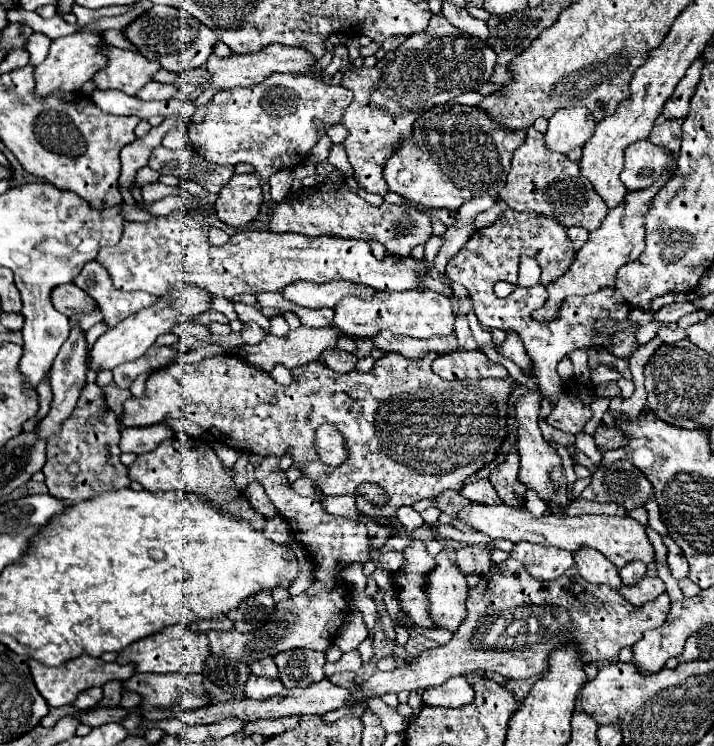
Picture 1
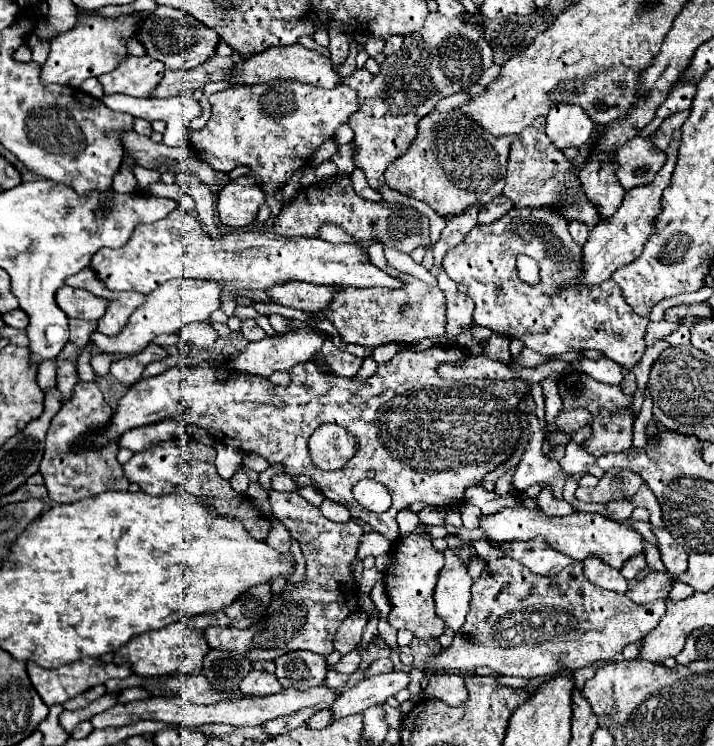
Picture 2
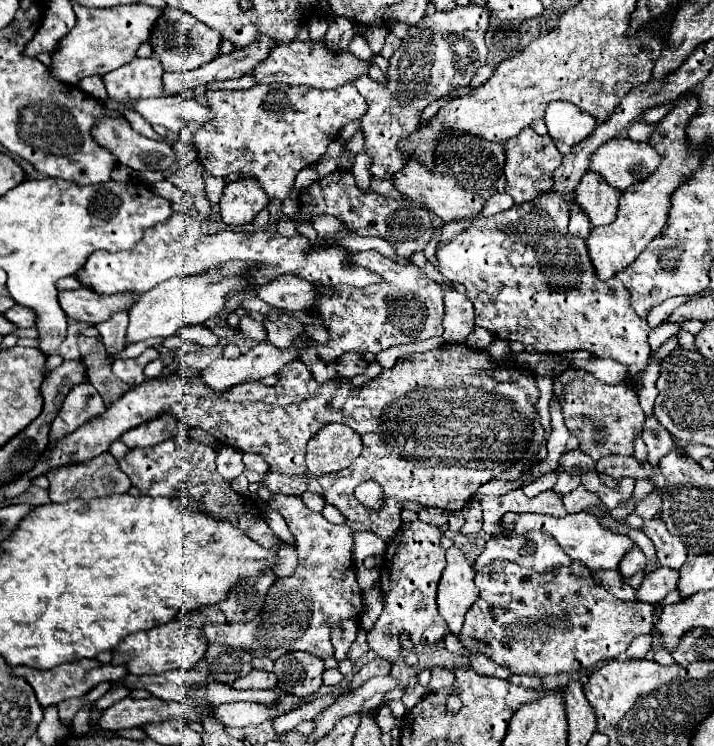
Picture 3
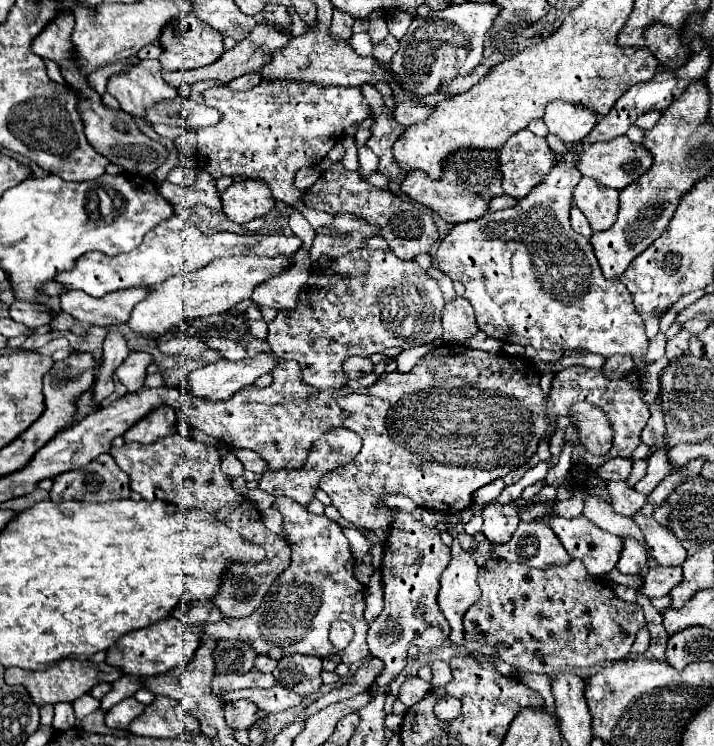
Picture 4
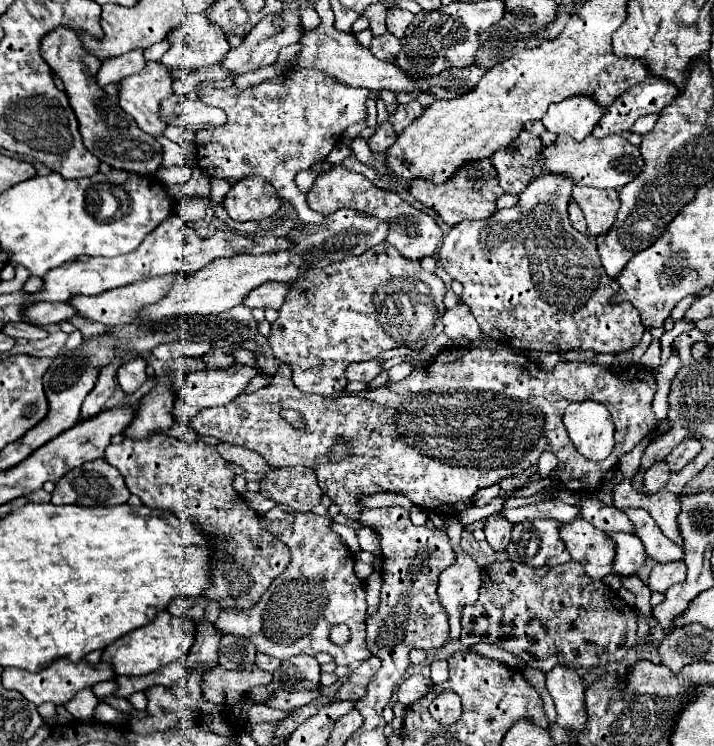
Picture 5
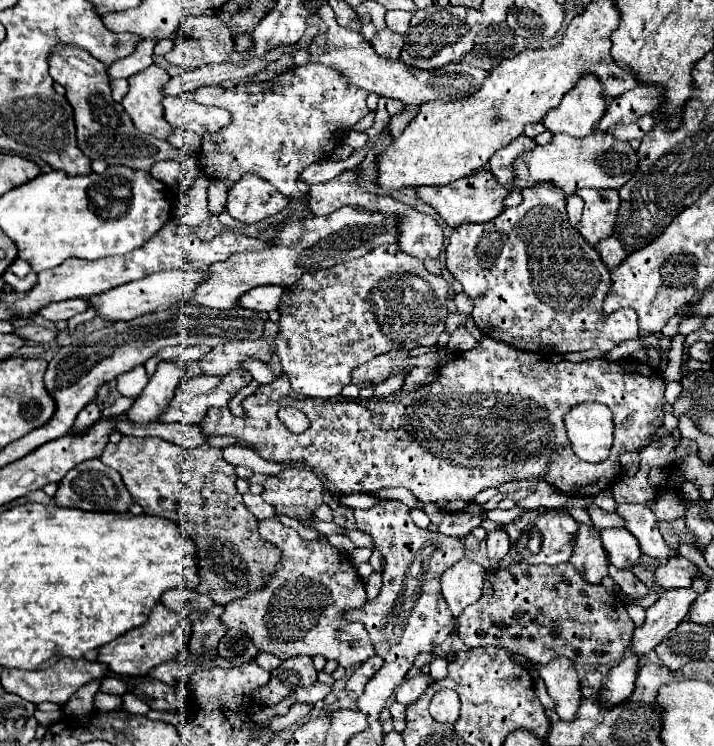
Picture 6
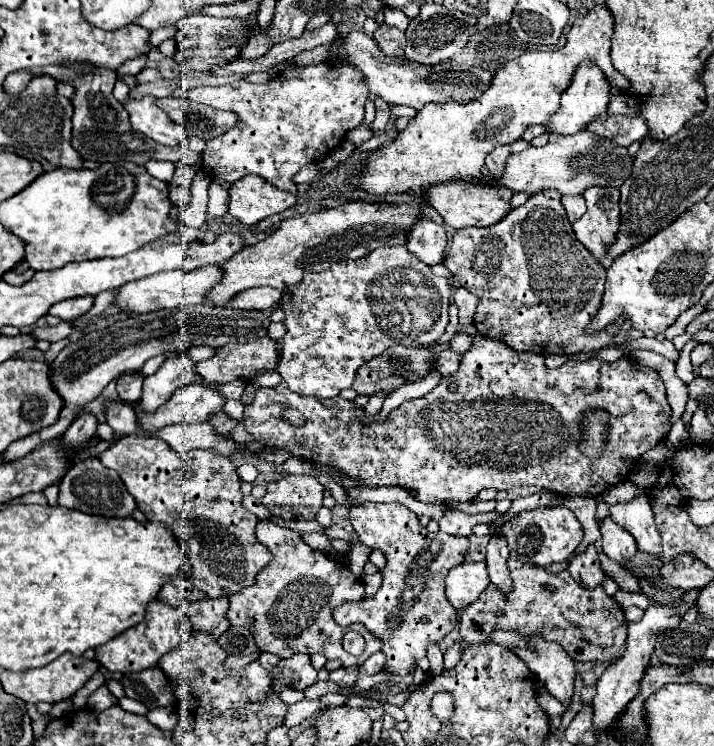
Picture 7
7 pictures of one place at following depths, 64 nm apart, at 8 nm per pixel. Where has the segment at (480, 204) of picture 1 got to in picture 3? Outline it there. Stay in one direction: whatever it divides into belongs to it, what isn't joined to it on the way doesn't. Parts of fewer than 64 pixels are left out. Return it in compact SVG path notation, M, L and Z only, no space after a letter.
M460 220L460 222L450 222L450 224L446 224L444 230L442 230L442 242L438 244L438 248L444 246L444 244L446 244L448 240L452 240L454 236L458 236L468 224L470 224L470 220Z

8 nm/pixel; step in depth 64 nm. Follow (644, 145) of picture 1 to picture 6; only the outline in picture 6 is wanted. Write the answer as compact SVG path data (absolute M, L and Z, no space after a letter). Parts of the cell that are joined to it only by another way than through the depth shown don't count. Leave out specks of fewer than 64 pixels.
M590 132L584 138L574 138L568 134L554 134L552 142L546 146L536 146L532 152L518 156L512 164L514 168L514 190L532 188L534 184L550 182L562 188L566 194L574 194L580 188L614 188L620 190L636 172L638 154L628 142L620 142L610 134Z

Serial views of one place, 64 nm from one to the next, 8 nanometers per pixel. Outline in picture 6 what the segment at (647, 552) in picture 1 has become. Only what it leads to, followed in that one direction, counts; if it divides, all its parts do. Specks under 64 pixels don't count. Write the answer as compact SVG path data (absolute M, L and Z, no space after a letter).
M584 524L580 526L570 562L590 584L600 584L602 578L608 576L608 554L602 548L602 540L596 530Z

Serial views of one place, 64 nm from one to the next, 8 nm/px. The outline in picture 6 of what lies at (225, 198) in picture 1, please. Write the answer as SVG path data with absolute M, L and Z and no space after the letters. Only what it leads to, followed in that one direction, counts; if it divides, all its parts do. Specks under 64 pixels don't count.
M248 174L234 182L228 190L226 212L244 224L256 224L272 214L278 214L288 206L288 202L288 196L280 196L272 184L256 174Z

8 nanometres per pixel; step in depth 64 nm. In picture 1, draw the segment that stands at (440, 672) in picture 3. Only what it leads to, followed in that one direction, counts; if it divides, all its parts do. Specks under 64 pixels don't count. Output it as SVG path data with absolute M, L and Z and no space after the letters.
M454 676L452 680L448 680L436 688L424 690L422 698L424 698L424 704L430 704L430 706L460 708L474 698L474 690L470 688L470 684L466 682L464 676Z

